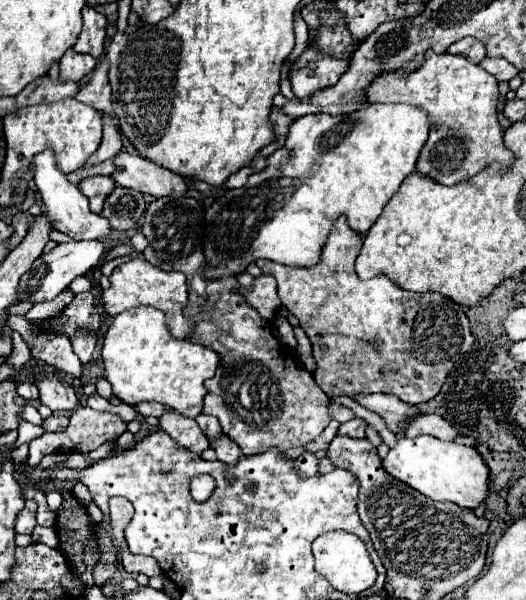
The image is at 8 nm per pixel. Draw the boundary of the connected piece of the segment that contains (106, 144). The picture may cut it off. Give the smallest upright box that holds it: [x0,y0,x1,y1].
[87,111,123,165]

